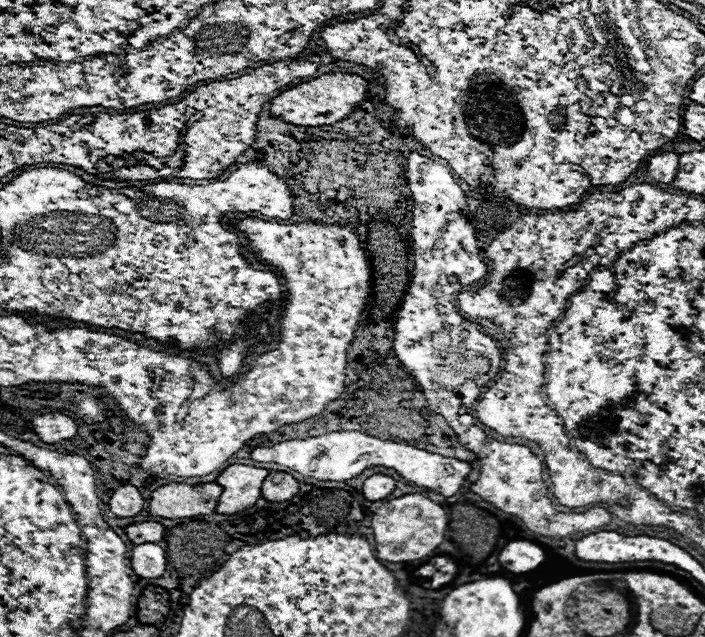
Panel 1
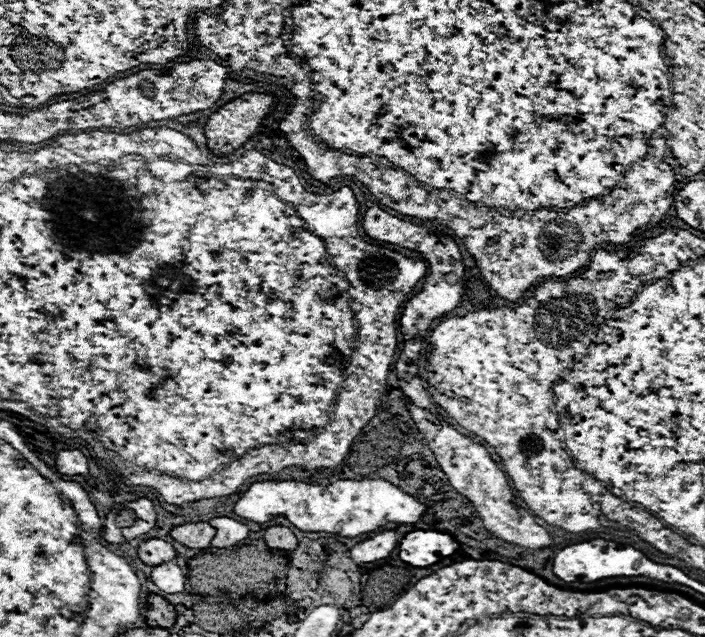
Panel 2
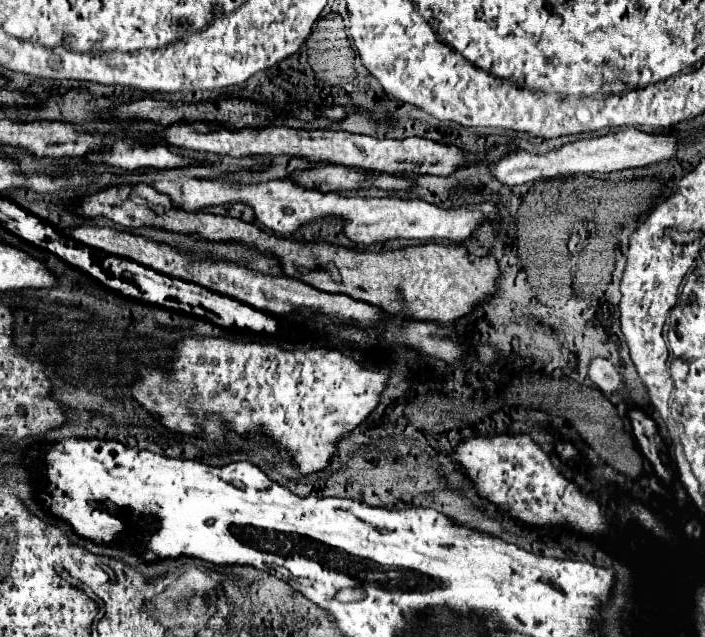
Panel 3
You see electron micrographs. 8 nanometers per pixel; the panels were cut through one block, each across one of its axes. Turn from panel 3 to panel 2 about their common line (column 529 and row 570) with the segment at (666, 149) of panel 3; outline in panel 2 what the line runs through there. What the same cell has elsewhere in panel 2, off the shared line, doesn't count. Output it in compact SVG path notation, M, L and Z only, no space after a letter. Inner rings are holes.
M164 562L154 566L150 580L154 582L154 586L158 586L168 594L180 594L184 592L184 586L186 586L186 576L176 562Z

